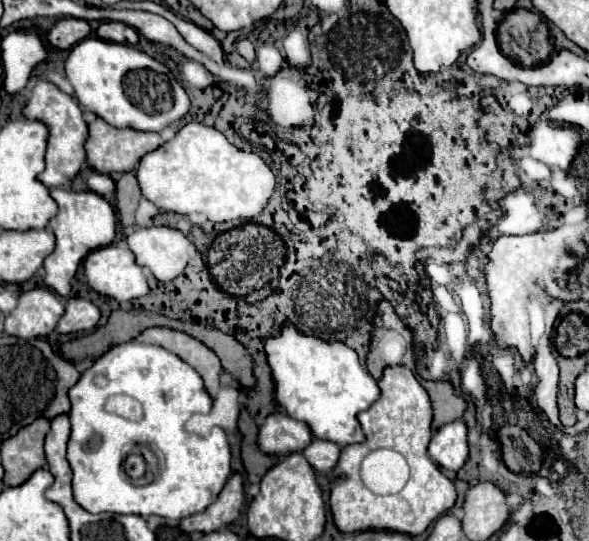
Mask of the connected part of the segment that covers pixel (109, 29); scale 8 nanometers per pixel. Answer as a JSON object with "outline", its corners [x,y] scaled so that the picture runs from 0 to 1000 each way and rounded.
{"outline":[[[178,39],[165,50],[165,68],[175,76],[195,76],[195,79],[212,79],[216,83],[216,50],[209,43],[195,43],[195,39]]]}

